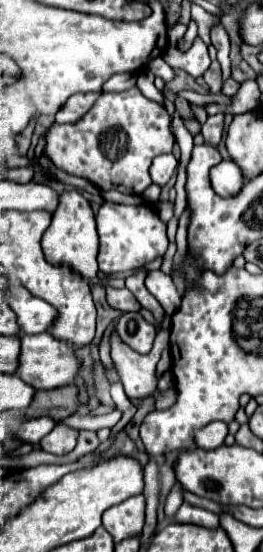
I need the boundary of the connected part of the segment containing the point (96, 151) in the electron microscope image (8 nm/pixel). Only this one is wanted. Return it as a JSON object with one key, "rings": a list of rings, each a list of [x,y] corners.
{"rings":[[[131,88],[125,92],[103,92],[93,108],[73,124],[55,124],[47,134],[45,152],[53,160],[53,164],[67,174],[87,178],[99,190],[119,190],[123,194],[143,194],[151,186],[149,166],[155,156],[171,152],[175,138],[169,128],[169,114],[163,106],[153,100],[147,100],[139,88]]]}

